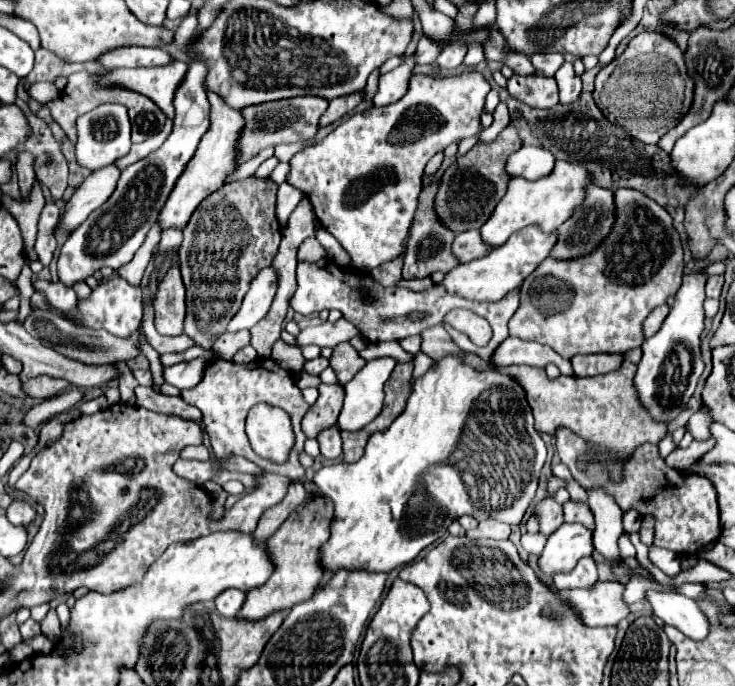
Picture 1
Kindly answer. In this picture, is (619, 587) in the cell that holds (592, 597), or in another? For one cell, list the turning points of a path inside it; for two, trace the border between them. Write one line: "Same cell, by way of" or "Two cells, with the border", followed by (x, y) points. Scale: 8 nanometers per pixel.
Same cell, by way of (605, 598)

